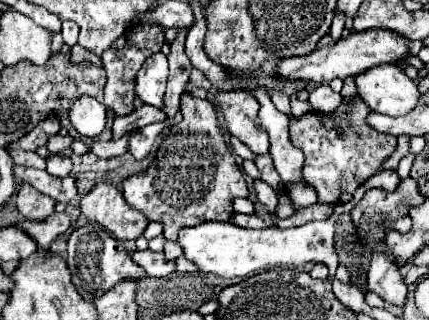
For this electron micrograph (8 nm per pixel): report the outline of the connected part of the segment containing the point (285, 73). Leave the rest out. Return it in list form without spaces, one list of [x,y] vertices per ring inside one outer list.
[[[373,29],[373,31],[363,31],[363,33],[351,33],[347,39],[339,39],[327,47],[315,49],[309,55],[303,57],[293,57],[293,59],[283,59],[275,73],[279,79],[287,79],[287,81],[313,81],[317,85],[321,83],[329,83],[333,79],[345,79],[345,77],[353,77],[359,75],[375,65],[383,65],[383,63],[395,63],[399,57],[407,55],[407,43],[401,35],[395,35],[391,31],[385,29]]]

